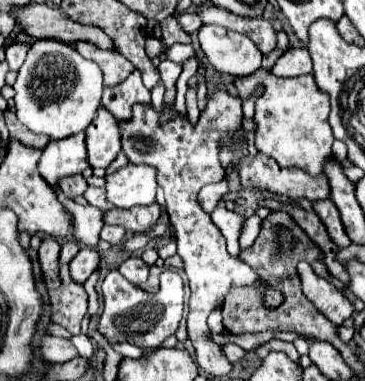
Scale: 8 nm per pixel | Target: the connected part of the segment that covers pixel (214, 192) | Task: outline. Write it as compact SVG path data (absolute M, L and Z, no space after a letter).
M227 181L205 185L199 191L199 205L201 205L201 209L205 209L205 213L211 215L213 209L217 207L217 203L225 197L225 193L227 193Z

